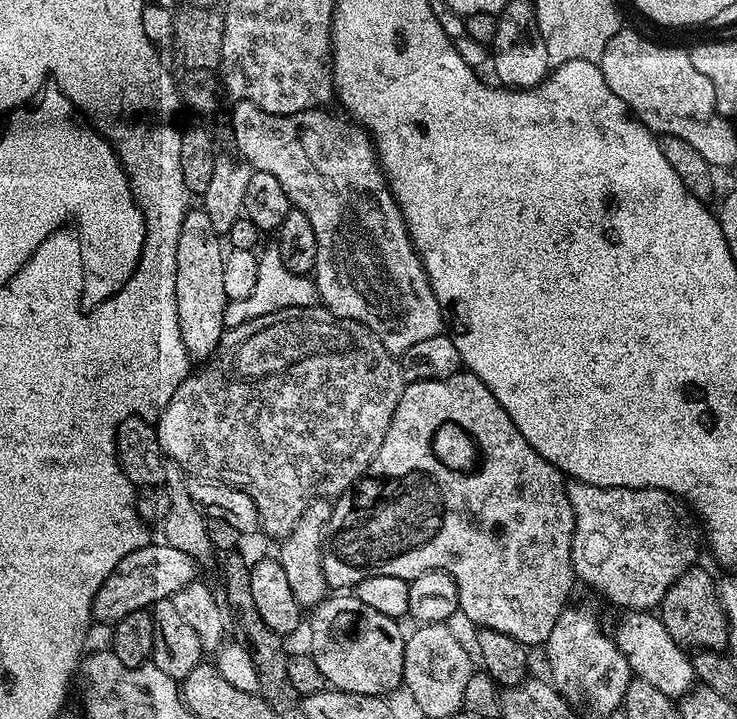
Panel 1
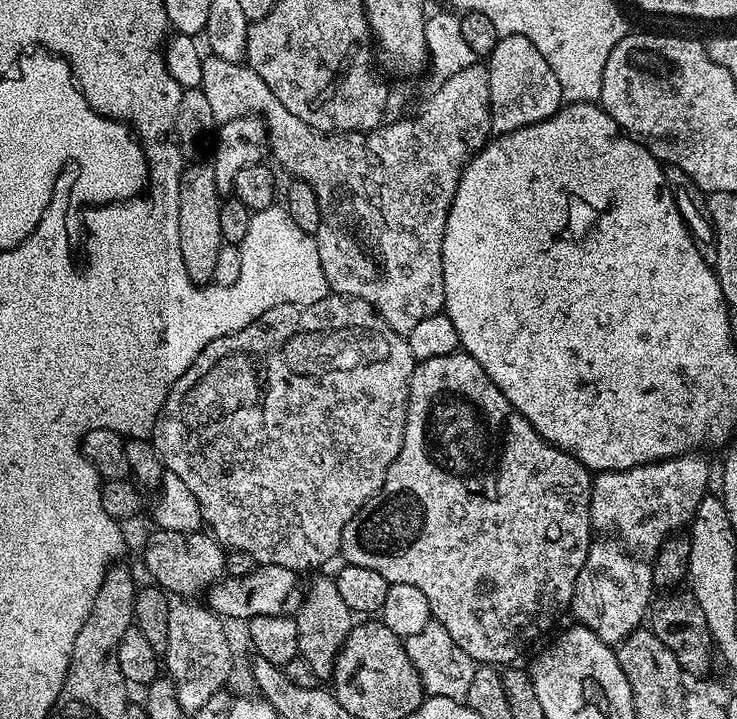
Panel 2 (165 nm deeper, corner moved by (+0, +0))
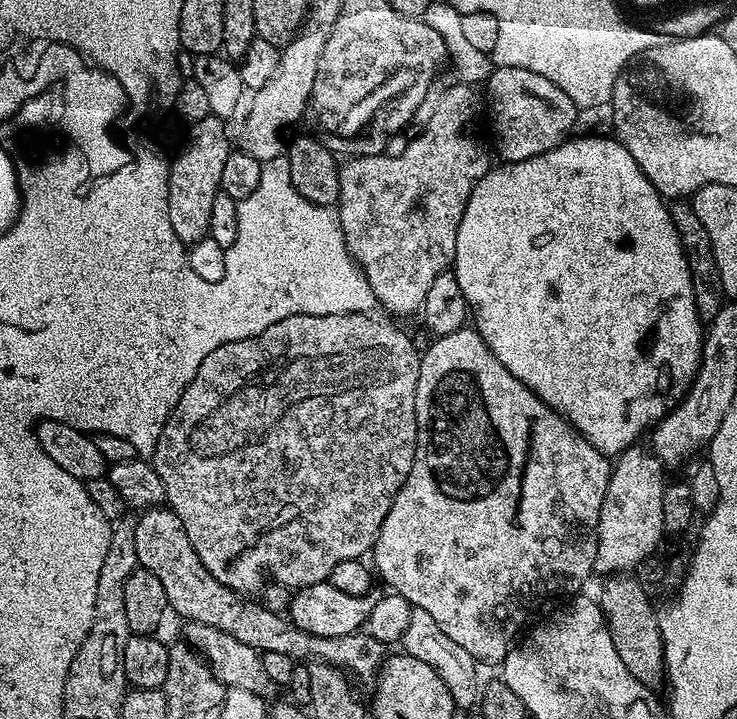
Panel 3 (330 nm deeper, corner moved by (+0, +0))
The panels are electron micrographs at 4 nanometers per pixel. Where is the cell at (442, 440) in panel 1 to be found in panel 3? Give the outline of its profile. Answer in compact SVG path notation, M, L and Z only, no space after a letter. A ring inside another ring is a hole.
M475 327L459 328L454 330L454 334L437 336L431 342L433 344L428 349L423 349L420 357L416 395L418 438L414 466L410 466L410 474L398 490L390 506L390 514L386 514L378 530L370 560L374 565L375 575L379 579L381 576L392 587L389 589L395 595L409 600L413 608L426 610L426 614L430 614L430 618L434 618L434 622L438 622L444 633L458 642L458 646L462 646L466 654L470 654L481 665L499 665L512 651L521 633L537 619L535 616L539 612L547 613L557 603L555 600L559 596L568 598L579 593L583 589L580 587L587 582L588 575L593 575L598 550L598 518L602 510L602 498L606 498L612 464L609 457L594 450L594 446L586 442L584 435L569 420L555 412L549 404L542 402L542 398L538 398L538 394L530 391L525 384L518 382L518 378L514 378L514 374L510 374L510 370L506 370L506 366L502 366L498 358L494 358L494 350L486 346L482 334Z

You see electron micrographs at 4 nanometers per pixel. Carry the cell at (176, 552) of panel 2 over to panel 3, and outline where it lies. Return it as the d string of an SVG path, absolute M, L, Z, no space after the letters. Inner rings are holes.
M167 506L146 508L139 513L134 543L138 549L139 567L150 570L150 574L154 574L158 582L162 582L169 609L185 616L185 621L214 626L261 653L286 654L297 662L335 664L357 681L371 681L386 659L386 645L363 631L338 638L306 634L306 630L294 626L291 619L285 618L281 613L272 612L263 603L256 601L255 604L252 601L255 599L245 598L241 593L218 582L218 578L214 578L214 574L210 574L210 570L202 566L202 558L198 558L194 546L190 546L190 538L186 538L182 518L178 518L178 514L174 514Z

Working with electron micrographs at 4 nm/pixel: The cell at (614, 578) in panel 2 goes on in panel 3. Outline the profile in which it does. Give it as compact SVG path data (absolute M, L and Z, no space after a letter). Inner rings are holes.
M633 446L621 452L612 464L610 482L606 486L606 498L602 498L602 510L598 518L595 566L597 573L631 573L639 569L641 562L656 551L665 539L662 494L666 483L666 468L657 458L655 451L640 447Z

